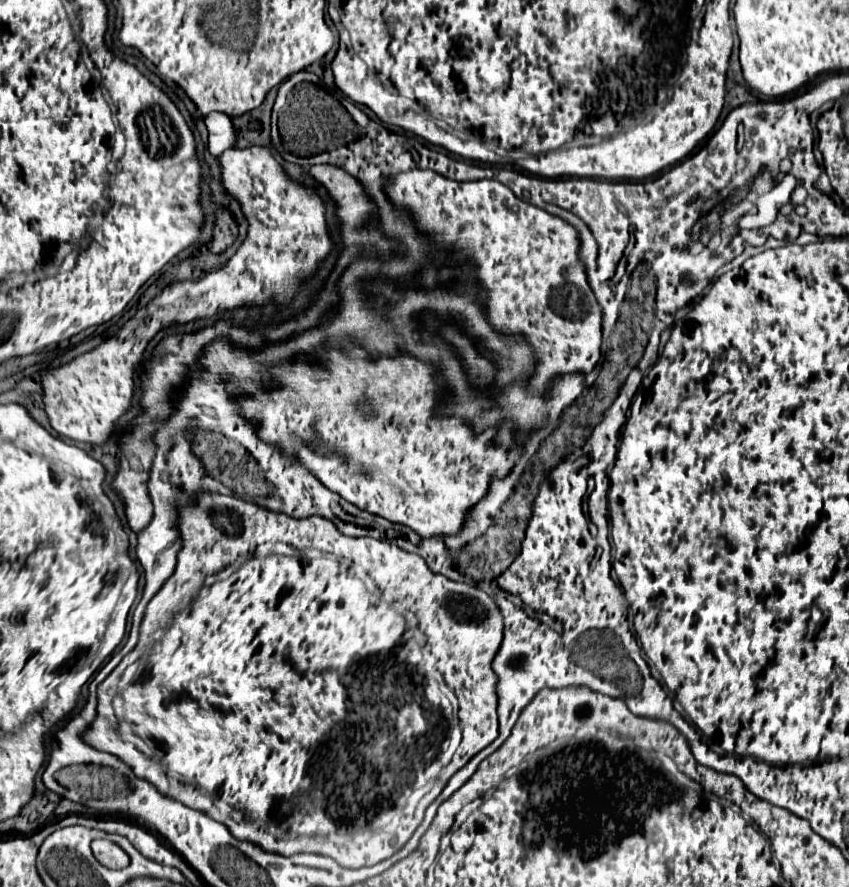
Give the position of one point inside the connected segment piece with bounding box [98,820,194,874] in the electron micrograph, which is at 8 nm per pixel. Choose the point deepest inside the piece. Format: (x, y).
(146, 842)

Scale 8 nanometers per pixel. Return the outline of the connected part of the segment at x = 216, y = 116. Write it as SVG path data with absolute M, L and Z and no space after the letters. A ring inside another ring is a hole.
M210 112L206 118L208 128L208 150L212 156L220 156L224 150L232 148L236 142L236 130L232 120L222 112Z

